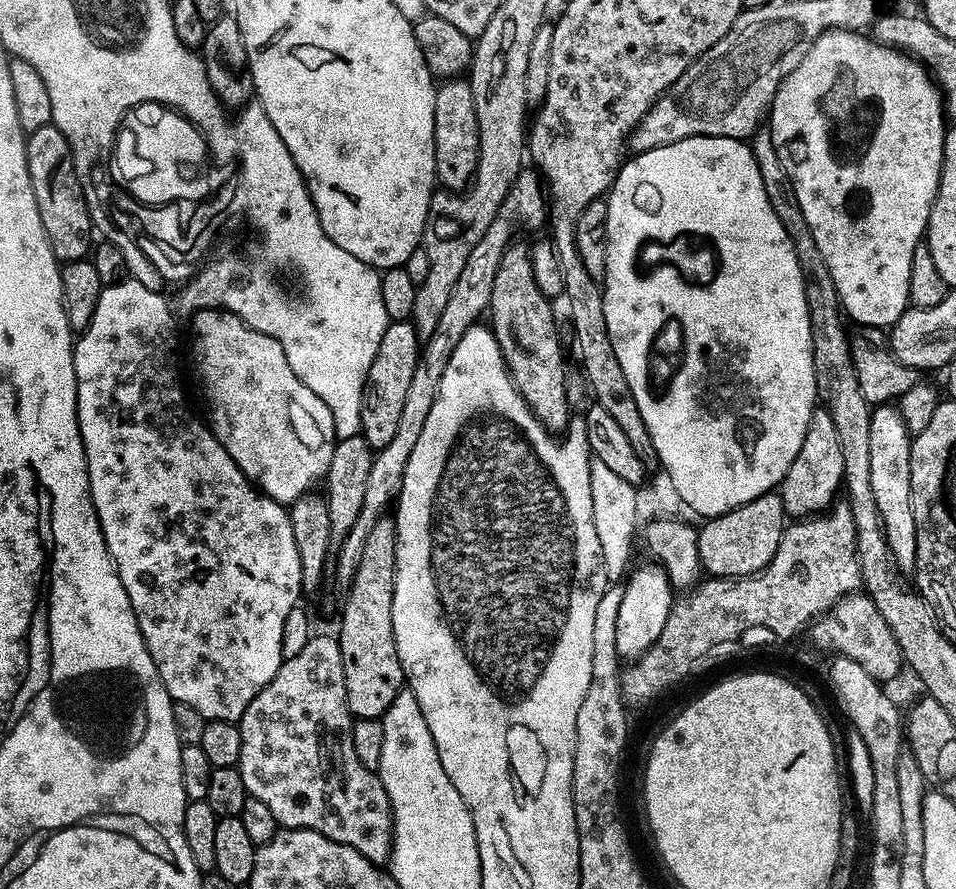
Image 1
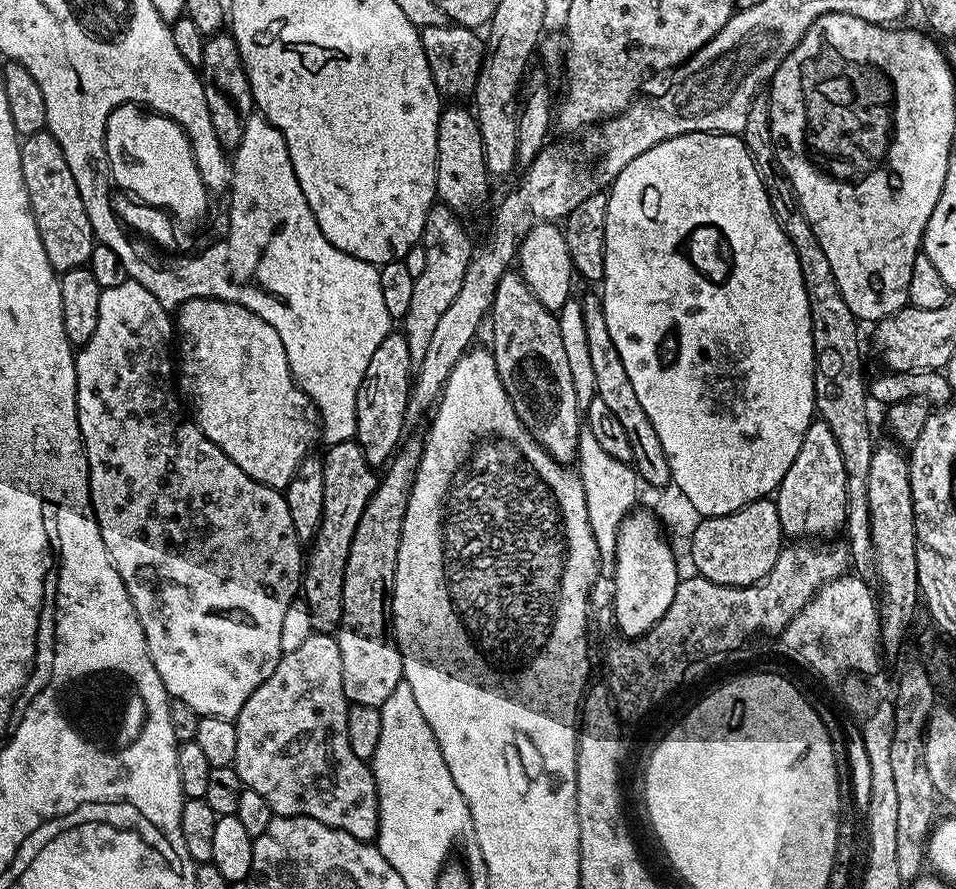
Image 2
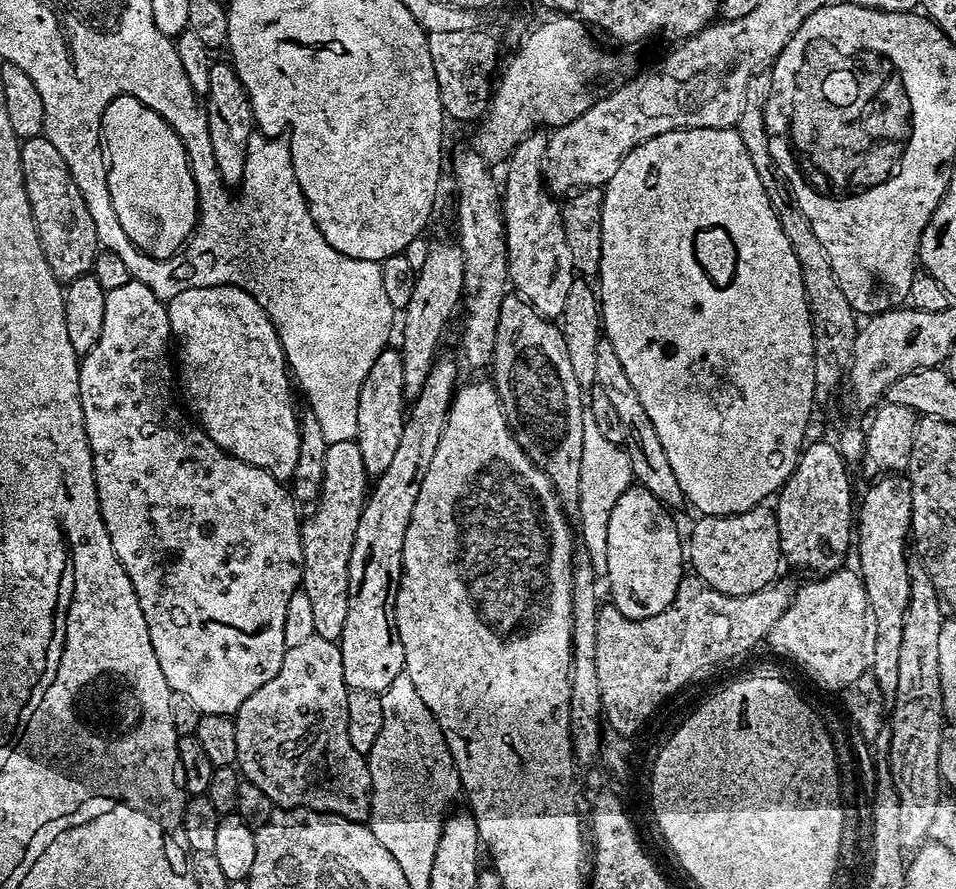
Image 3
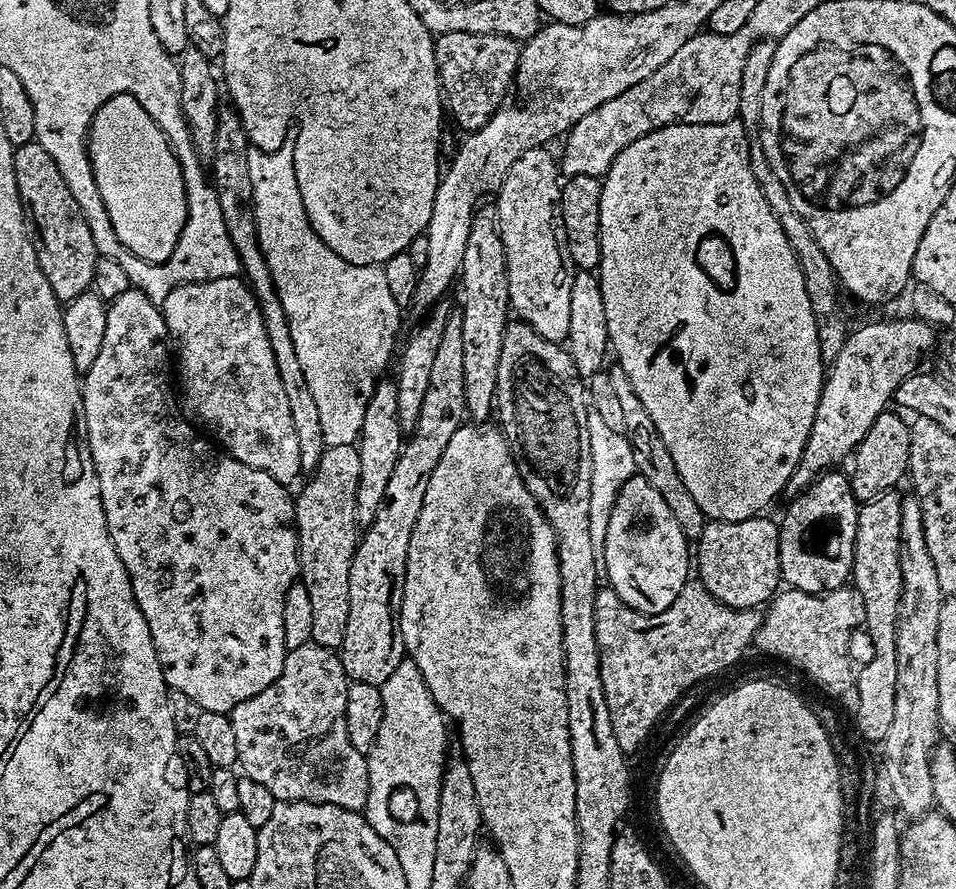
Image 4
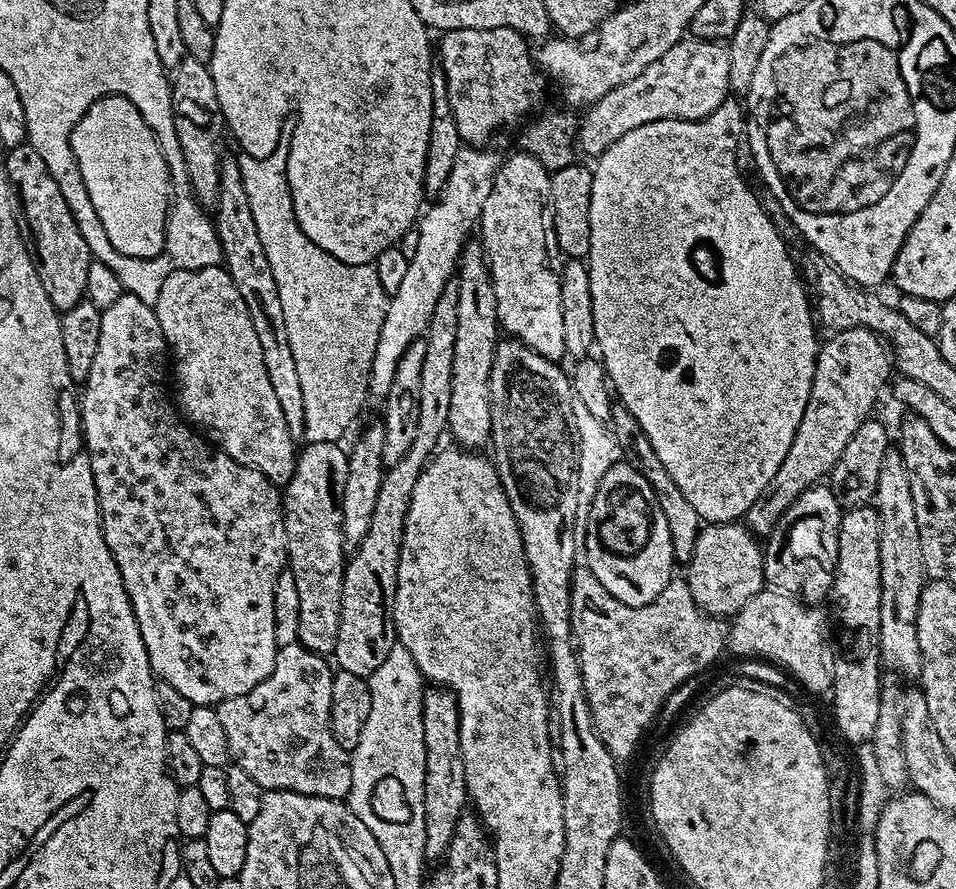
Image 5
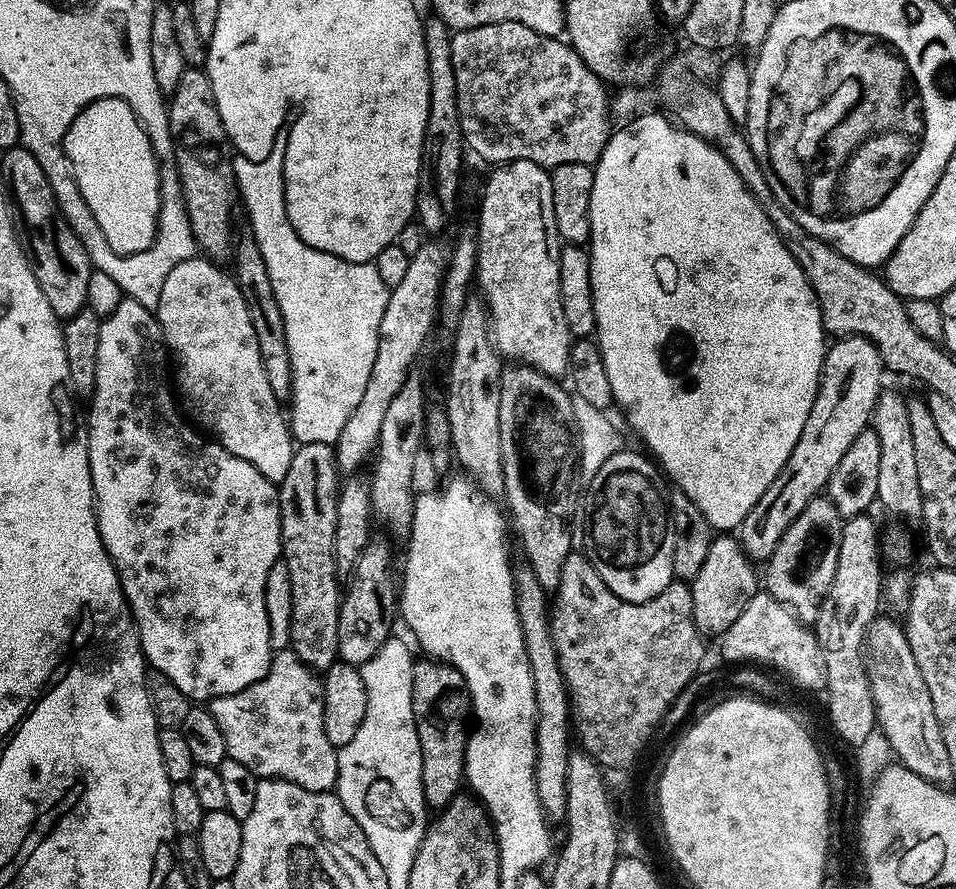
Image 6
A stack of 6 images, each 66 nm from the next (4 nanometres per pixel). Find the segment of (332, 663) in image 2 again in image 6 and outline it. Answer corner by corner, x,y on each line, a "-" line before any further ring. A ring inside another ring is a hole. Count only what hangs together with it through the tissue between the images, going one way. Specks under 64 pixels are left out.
285,650
275,653
272,658
272,665
268,667
267,674
261,680
246,686
246,690
242,690
238,694
226,694
225,696
214,698
210,702
210,711
214,722
218,722
218,730
222,730
222,738
226,742
226,750
228,751
227,759
242,762
242,766
249,768
258,778
289,780
311,792
332,792
335,789
336,779
338,778
338,758
336,757
338,750
334,746
330,746
330,738
326,738
326,730
322,726
322,718
324,717
324,682
313,669
306,667
302,662
302,658
298,658
296,652

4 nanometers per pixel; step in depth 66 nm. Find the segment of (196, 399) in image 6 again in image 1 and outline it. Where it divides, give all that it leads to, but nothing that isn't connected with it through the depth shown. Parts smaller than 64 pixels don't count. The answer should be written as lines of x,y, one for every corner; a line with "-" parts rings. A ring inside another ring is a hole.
203,308
190,317
192,324
192,368
200,383
200,392
208,403
206,423
218,442
234,458
246,479
259,491
282,505
291,506
298,497
311,493
316,483
328,475
330,458
334,458
336,431
330,406
290,370
286,350
270,334
251,328
242,318
222,308

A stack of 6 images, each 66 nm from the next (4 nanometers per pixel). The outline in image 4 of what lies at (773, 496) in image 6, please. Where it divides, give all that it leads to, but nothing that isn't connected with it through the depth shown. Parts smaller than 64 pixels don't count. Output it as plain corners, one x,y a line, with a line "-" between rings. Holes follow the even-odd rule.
915,318
876,320
873,324
853,327
842,350
827,365
824,385
818,398
818,410
806,438
799,462
788,479
787,491
799,493
821,472
835,469
839,460
855,453
866,438
866,430
889,407
900,383
921,367
924,351
935,342
933,325

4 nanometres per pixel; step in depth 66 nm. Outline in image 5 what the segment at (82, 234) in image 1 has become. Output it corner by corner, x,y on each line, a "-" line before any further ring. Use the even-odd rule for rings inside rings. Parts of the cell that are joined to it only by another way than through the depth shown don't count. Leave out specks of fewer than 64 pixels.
25,142
3,154
8,186
18,205
16,224
20,228
20,236
32,256
42,290
46,290
46,298
50,298
57,312
63,314
70,310
70,306
78,306
78,302
85,299
86,274
92,265
92,255
82,234
78,234
78,226
58,190
58,182
50,178
50,170
46,170
46,162
42,162
38,150

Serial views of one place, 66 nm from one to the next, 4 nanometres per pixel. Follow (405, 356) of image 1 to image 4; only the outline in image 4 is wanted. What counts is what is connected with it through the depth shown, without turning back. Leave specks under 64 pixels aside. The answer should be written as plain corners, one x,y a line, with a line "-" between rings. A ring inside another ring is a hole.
381,379
373,387
364,402
364,413
360,423
360,435
355,443
358,450
358,486
356,490
356,522
367,526
374,518
386,492
386,482
394,470
394,462
402,447
402,429
398,419
398,394
391,379

